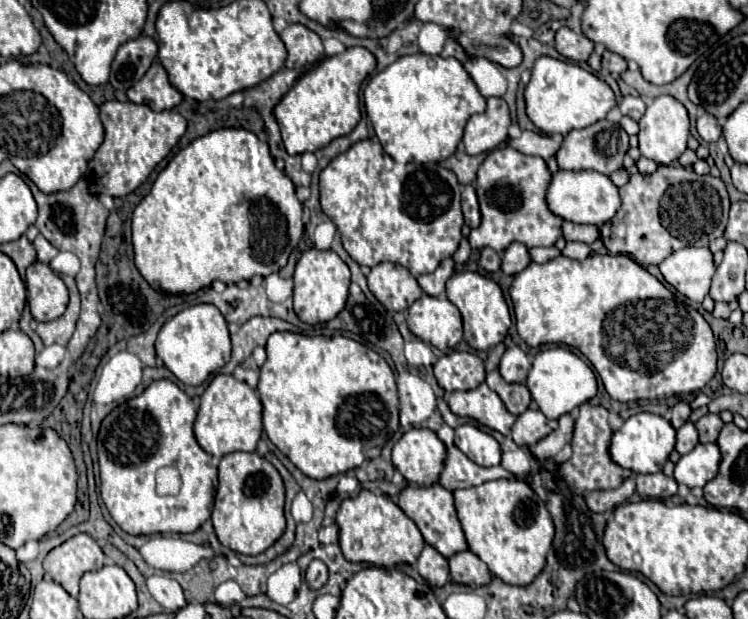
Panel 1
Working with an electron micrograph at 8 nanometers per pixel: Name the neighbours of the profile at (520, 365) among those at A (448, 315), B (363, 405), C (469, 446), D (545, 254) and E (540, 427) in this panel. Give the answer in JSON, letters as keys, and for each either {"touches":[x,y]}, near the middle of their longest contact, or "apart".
{"A":"apart","B":"apart","C":"apart","D":"apart","E":"apart"}

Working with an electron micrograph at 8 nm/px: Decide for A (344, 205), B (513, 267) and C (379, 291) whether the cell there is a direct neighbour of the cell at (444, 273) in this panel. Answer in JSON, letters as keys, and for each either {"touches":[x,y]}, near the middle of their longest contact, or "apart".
{"A":{"touches":[435,268]},"B":"apart","C":{"touches":[420,285]}}

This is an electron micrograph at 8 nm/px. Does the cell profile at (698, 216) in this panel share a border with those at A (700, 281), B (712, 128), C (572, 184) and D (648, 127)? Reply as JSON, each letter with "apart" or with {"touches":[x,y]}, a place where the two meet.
{"A":{"touches":[682,248]},"B":"apart","C":{"touches":[616,211]},"D":{"touches":[668,164]}}

